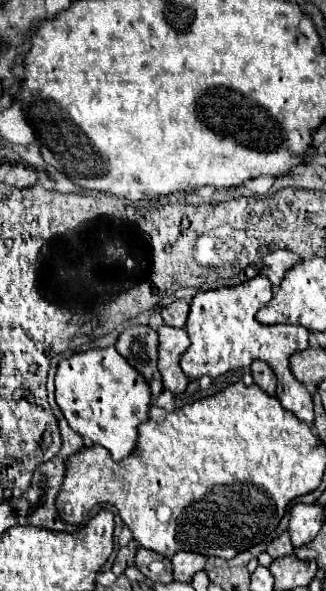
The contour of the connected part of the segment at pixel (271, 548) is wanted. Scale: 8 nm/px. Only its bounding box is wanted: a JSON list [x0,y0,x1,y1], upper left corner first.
[266,531,294,559]

